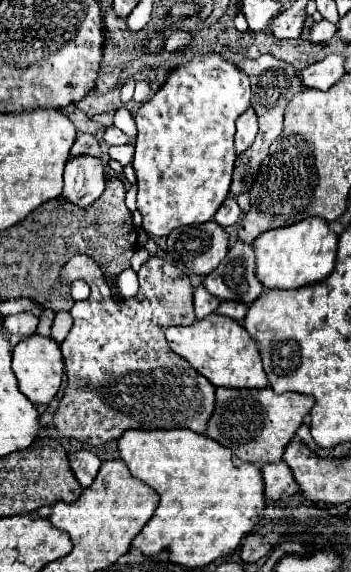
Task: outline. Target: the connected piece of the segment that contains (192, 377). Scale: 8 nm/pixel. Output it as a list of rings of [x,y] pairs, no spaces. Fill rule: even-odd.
[[[78,253],[78,255],[74,255],[74,257],[62,267],[60,281],[62,281],[64,285],[70,285],[70,283],[76,281],[76,279],[82,279],[82,281],[86,281],[86,283],[90,285],[90,289],[92,289],[92,293],[90,293],[90,297],[88,297],[86,301],[76,301],[76,303],[74,303],[74,307],[72,307],[72,311],[70,311],[70,315],[72,315],[72,319],[74,319],[74,327],[72,327],[72,331],[68,333],[68,337],[62,341],[62,355],[64,355],[64,361],[66,361],[66,389],[64,389],[64,397],[60,399],[58,409],[56,409],[56,413],[54,413],[54,427],[58,429],[58,433],[60,433],[62,437],[78,439],[78,441],[82,441],[82,443],[88,443],[88,445],[96,447],[96,445],[102,445],[102,443],[108,443],[108,441],[116,441],[116,439],[122,435],[122,431],[126,431],[126,429],[176,429],[176,427],[186,427],[186,429],[192,429],[192,431],[196,431],[196,433],[202,433],[202,431],[206,429],[206,421],[210,419],[210,415],[212,415],[212,411],[214,411],[214,385],[212,385],[206,377],[202,377],[190,363],[186,363],[184,357],[180,357],[178,353],[174,353],[172,349],[168,349],[168,343],[166,343],[166,337],[164,337],[164,333],[166,333],[166,329],[168,329],[170,325],[192,325],[192,323],[196,321],[194,305],[192,305],[192,285],[190,285],[190,279],[188,279],[188,275],[180,273],[172,263],[168,263],[168,261],[160,259],[160,257],[150,257],[150,259],[146,261],[146,265],[138,271],[138,277],[140,277],[140,291],[138,291],[138,295],[132,297],[132,299],[126,299],[126,301],[118,303],[118,301],[114,301],[114,297],[110,295],[110,289],[108,289],[108,285],[106,285],[106,279],[104,279],[100,267],[94,263],[92,257]]]

